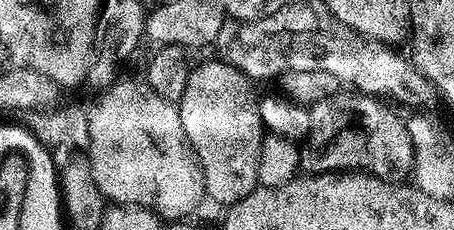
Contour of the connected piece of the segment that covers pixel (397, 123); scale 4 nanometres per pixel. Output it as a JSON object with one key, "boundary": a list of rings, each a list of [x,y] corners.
{"boundary":[[[341,91],[329,99],[321,99],[315,105],[310,106],[311,130],[301,145],[300,170],[307,175],[358,171],[371,173],[383,181],[406,182],[415,168],[415,151],[407,130],[406,120],[402,116],[399,118],[390,107],[392,108],[390,104],[382,100],[358,91]]]}

